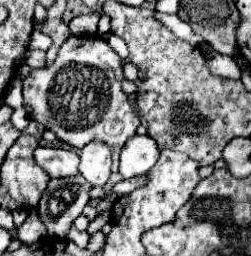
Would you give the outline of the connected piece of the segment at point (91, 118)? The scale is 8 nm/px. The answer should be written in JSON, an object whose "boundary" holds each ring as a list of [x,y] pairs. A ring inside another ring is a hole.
{"boundary":[[[69,37],[61,43],[57,59],[51,67],[33,69],[23,81],[25,105],[31,107],[31,119],[51,129],[61,141],[75,149],[89,141],[101,139],[113,153],[113,175],[119,173],[119,151],[139,127],[139,113],[127,101],[121,89],[123,65],[121,57],[101,37]]]}

